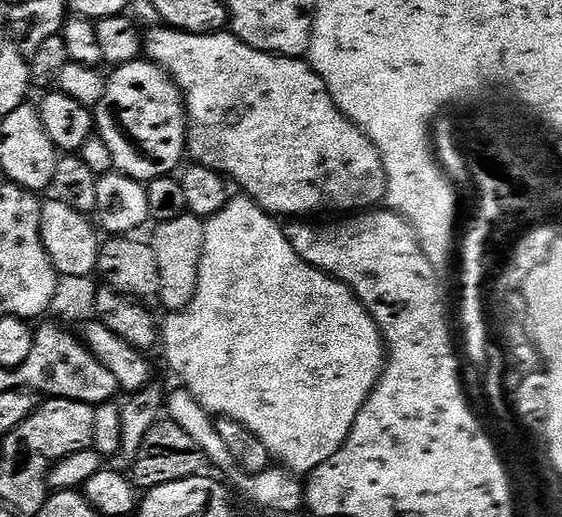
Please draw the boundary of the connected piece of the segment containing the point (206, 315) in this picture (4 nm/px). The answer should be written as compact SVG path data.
M237 197L230 198L226 207L207 220L205 225L205 240L203 241L203 257L199 261L199 285L195 289L195 297L191 297L191 305L187 305L182 311L175 311L164 316L166 318L165 323L163 319L163 322L159 327L159 343L162 348L165 346L165 359L169 362L170 369L181 378L180 386L184 388L184 390L189 391L191 397L195 397L195 401L199 401L199 405L202 409L208 411L209 414L214 417L237 421L239 425L251 429L251 433L255 433L255 437L259 437L259 441L263 441L263 445L267 445L270 456L272 456L284 470L298 477L308 477L319 465L323 465L323 461L327 461L327 457L335 457L335 453L339 453L341 446L349 440L349 434L355 425L355 417L359 417L359 413L363 409L367 397L377 388L377 383L381 379L381 373L385 370L385 360L387 358L385 338L381 335L381 330L377 327L377 323L371 317L371 313L359 302L357 294L354 293L346 283L340 283L338 279L333 279L318 267L313 267L307 261L303 261L303 257L299 257L299 253L295 253L291 241L285 236L285 227L282 226L282 224L277 224L280 222L278 222L274 216L270 215L269 212L263 210L255 200L248 197L240 198L241 199L237 199Z

